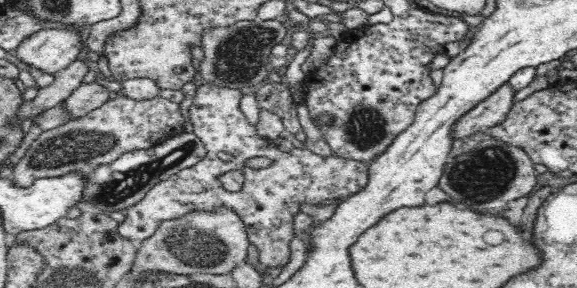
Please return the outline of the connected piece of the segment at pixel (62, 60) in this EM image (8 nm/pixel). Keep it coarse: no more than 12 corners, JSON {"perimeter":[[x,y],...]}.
{"perimeter":[[41,29],[16,47],[25,65],[54,75],[79,57],[81,31]]}

